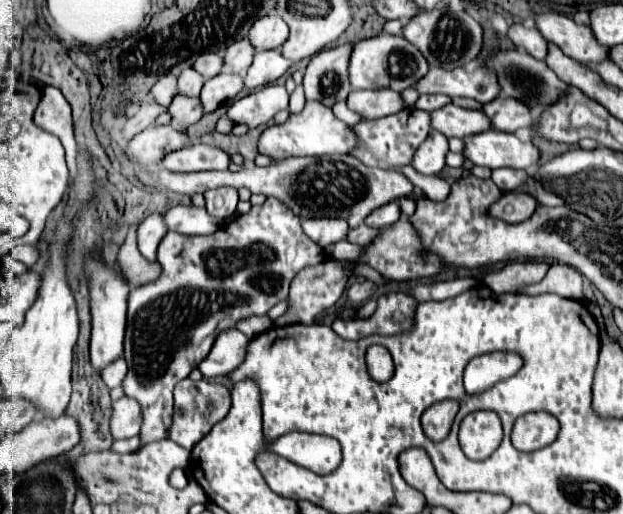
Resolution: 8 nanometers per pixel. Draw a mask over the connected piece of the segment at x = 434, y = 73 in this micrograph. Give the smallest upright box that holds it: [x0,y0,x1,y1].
[413,66,501,104]

